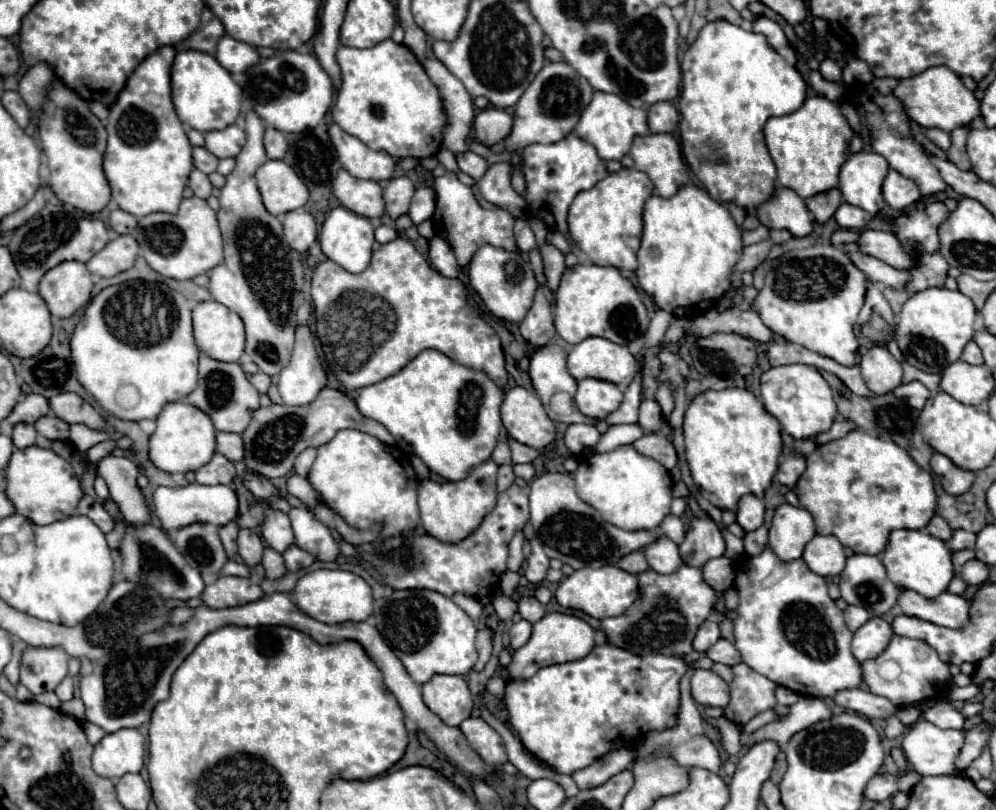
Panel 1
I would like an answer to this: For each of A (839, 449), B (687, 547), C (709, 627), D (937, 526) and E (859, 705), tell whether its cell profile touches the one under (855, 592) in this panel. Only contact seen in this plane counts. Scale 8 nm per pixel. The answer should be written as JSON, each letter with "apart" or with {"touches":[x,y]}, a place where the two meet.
{"A":{"touches":[866,554]},"B":"apart","C":"apart","D":"apart","E":"apart"}

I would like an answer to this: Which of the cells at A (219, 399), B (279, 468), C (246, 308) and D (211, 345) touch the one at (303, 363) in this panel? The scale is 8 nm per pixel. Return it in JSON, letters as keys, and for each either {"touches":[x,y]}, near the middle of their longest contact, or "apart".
{"A":"apart","B":{"touches":[305,404]},"C":{"touches":[291,352]},"D":"apart"}

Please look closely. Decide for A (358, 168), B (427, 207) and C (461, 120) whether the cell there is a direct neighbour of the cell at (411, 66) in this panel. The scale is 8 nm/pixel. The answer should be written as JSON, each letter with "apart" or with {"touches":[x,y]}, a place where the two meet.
{"A":{"touches":[362,141]},"B":"apart","C":{"touches":[440,98]}}

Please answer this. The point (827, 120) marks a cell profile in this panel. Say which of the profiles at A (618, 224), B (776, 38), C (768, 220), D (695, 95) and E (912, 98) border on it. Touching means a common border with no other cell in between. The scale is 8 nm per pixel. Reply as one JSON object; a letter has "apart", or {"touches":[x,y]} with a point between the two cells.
{"A":"apart","B":"apart","C":{"touches":[791,189]},"D":{"touches":[766,143]},"E":"apart"}

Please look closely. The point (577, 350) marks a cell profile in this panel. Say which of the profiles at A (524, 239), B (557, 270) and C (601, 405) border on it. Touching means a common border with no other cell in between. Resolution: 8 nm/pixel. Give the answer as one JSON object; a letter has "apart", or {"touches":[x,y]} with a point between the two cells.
{"A":"apart","B":"apart","C":{"touches":[602,380]}}

